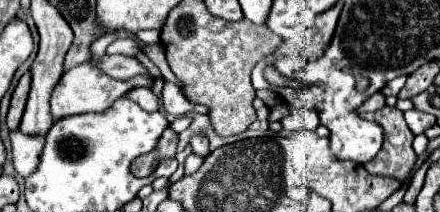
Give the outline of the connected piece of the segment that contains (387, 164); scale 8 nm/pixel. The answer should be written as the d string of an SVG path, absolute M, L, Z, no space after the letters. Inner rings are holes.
M385 105L375 113L365 113L363 119L379 123L385 131L385 141L379 155L365 163L365 169L371 175L389 175L399 181L405 181L415 165L417 155L411 147L413 133L409 131L409 127L405 127L403 113L395 107Z

